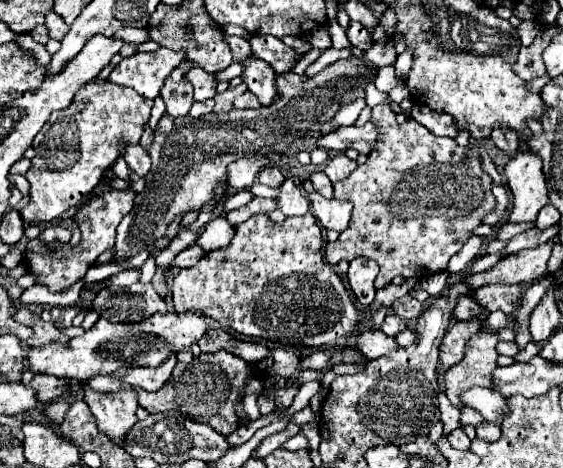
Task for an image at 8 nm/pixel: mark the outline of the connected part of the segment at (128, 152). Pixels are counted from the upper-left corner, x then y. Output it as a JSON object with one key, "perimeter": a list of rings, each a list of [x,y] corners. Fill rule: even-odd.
{"perimeter":[[[121,143],[123,149],[123,157],[129,165],[131,171],[135,171],[139,177],[143,177],[147,173],[147,169],[151,167],[151,159],[147,153],[141,153],[141,145],[125,145]]]}

